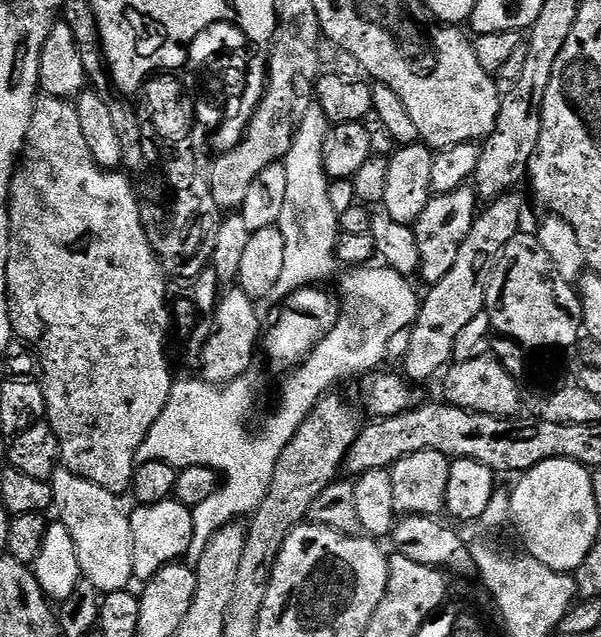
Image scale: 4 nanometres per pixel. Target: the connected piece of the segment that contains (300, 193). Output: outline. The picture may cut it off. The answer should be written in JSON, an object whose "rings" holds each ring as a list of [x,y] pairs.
{"rings":[[[314,104],[306,116],[302,116],[290,152],[283,161],[286,168],[286,204],[282,204],[278,225],[282,240],[286,240],[286,261],[282,264],[278,284],[274,284],[274,295],[280,300],[290,297],[295,290],[324,284],[320,282],[326,281],[338,270],[336,239],[341,233],[340,219],[338,207],[332,203],[332,194],[328,191],[330,179],[322,164],[322,144],[326,144],[329,129],[328,117]]]}

